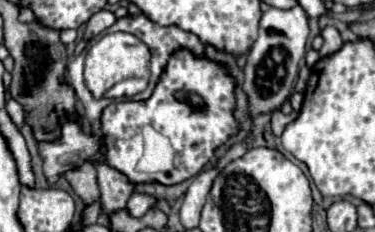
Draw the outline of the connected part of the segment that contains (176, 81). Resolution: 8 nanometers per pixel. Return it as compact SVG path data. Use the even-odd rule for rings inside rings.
M177 50L171 58L169 64L163 72L163 76L159 78L153 96L145 102L115 102L111 106L107 106L103 110L101 122L103 122L103 132L105 132L105 142L107 142L107 164L111 164L113 168L121 170L123 174L129 176L131 182L139 184L139 182L161 182L161 184L177 184L183 182L195 174L199 174L203 170L203 166L213 158L213 152L217 146L221 146L235 130L237 130L237 122L233 118L233 110L235 110L235 80L227 74L225 68L221 68L219 64L203 58L199 60L193 52L189 50ZM177 90L185 90L185 92L197 92L199 96L203 96L205 100L205 110L193 110L183 102L177 102L173 98L173 94ZM149 122L167 122L167 138L173 142L173 146L181 146L181 150L177 152L177 162L175 168L171 172L159 172L155 176L139 176L137 172L137 162L139 162L139 152L135 152L135 158L131 158L133 152L129 150L139 150L141 144L141 126L149 124Z

